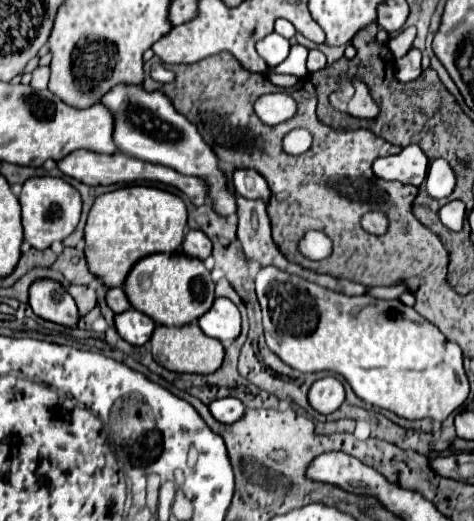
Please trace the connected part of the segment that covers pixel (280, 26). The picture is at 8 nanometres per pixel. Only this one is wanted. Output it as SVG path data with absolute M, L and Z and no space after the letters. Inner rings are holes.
M283 18L275 22L275 32L281 34L283 38L287 38L287 40L291 40L291 38L295 36L295 28L293 28L293 24L287 22L287 20L283 20Z

